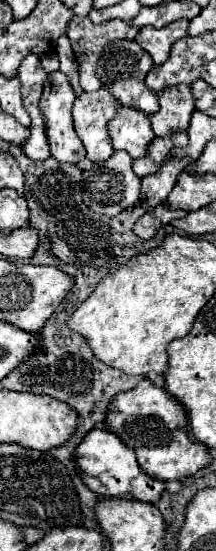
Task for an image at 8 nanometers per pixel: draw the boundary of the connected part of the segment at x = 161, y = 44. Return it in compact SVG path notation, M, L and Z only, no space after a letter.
M177 19L165 27L141 27L139 35L137 35L137 43L151 55L151 59L159 65L169 57L169 51L173 47L173 43L181 37L187 37L187 19Z

